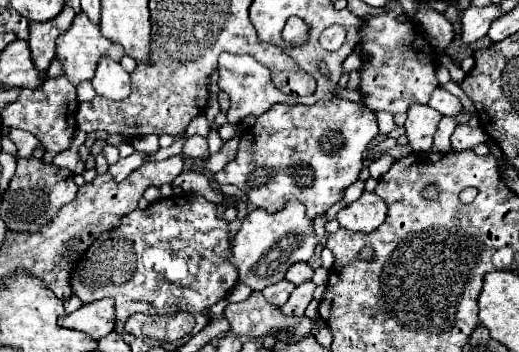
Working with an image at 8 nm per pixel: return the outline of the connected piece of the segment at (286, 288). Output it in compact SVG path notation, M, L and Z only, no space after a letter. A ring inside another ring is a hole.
M282 279L282 281L278 281L276 285L270 285L270 287L266 287L264 291L262 291L262 295L272 303L272 305L276 305L276 307L282 307L286 301L288 301L288 297L290 297L290 293L294 291L294 283L290 283L290 281L286 281L286 279Z

